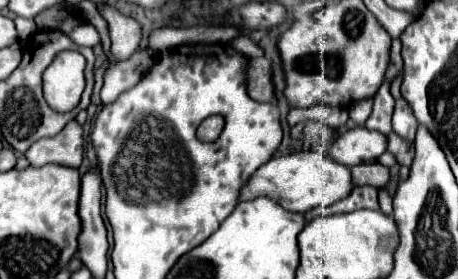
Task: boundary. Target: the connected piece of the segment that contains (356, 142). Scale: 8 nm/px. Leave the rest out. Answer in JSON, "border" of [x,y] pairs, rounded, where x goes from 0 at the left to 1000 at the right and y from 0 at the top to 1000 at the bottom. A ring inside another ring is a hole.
{"border":[[[782,452],[742,480],[725,516],[716,516],[712,545],[751,595],[812,588],[834,545],[843,545],[843,487]]]}

